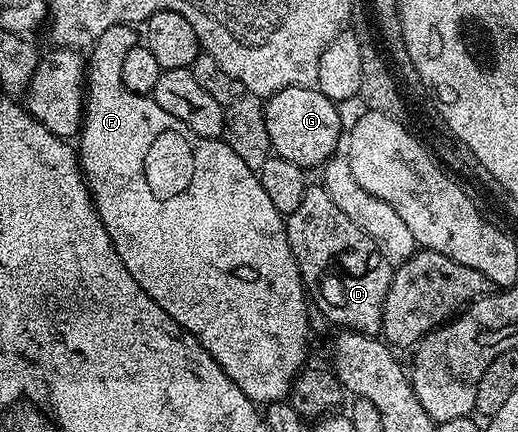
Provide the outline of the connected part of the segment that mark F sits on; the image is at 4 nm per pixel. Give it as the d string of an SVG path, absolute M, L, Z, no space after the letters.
M114 25L114 29L106 29L102 37L92 44L90 58L86 63L86 102L84 105L84 121L82 130L78 136L78 154L80 165L84 168L84 180L88 183L88 191L92 195L92 203L96 206L98 217L102 225L106 225L106 233L110 233L110 241L116 246L118 257L122 257L122 265L142 285L145 293L155 301L174 322L179 323L195 335L197 341L222 365L224 372L250 397L257 405L279 403L287 400L288 392L292 389L292 383L296 380L296 372L305 366L304 358L308 355L308 307L310 311L310 296L304 286L304 278L300 276L300 266L296 263L294 253L290 249L288 240L288 228L285 216L274 209L270 202L270 196L266 189L262 189L262 181L259 174L248 168L246 161L230 149L230 145L220 139L207 139L198 137L178 117L170 117L162 105L153 101L151 95L139 95L126 85L122 85L122 60L126 53L130 53L132 47L137 46L138 39L133 28L129 25Z

